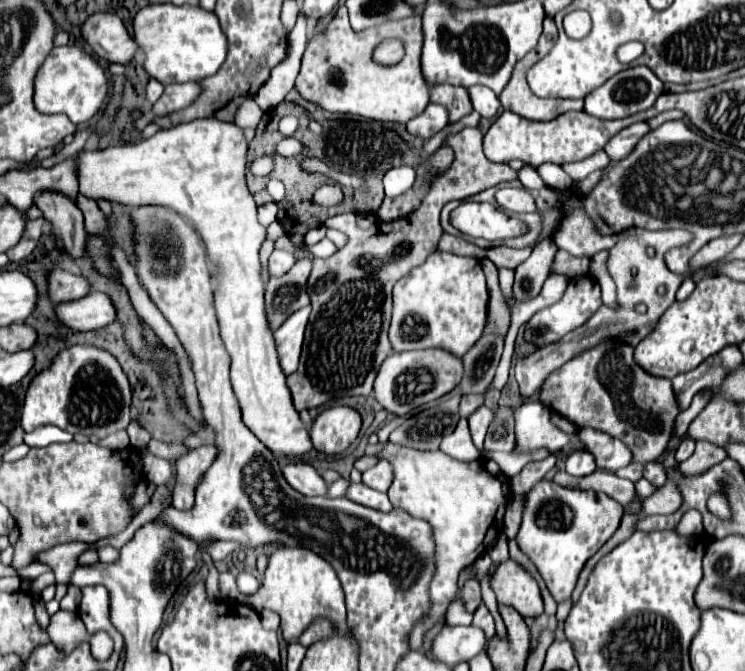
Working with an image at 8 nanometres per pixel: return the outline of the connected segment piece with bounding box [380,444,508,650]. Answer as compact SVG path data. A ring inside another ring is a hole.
M388 444L380 456L388 458L394 466L394 482L390 486L392 506L408 512L412 518L422 518L432 526L436 572L430 582L430 610L408 634L408 646L412 650L420 650L426 632L444 622L446 610L458 592L456 580L460 570L482 556L496 538L496 516L498 512L504 512L508 502L508 486L504 484L506 476L496 462L460 462L440 450L420 452Z

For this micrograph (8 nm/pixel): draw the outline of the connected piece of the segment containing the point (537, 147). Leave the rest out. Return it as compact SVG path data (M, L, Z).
M654 106L648 110L636 112L636 116L628 116L622 120L598 120L586 112L566 112L548 122L532 122L518 114L502 112L484 136L484 154L492 162L522 160L532 166L540 166L544 162L554 162L554 164L574 162L602 150L606 142L620 132L620 128L626 128L634 122L650 120L652 116L654 116Z

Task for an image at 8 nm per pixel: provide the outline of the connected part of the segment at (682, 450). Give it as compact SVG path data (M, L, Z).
M682 438L680 440L680 446L676 448L676 454L674 454L674 458L678 460L678 462L684 462L688 456L692 456L692 452L694 452L694 440L690 440L690 438Z

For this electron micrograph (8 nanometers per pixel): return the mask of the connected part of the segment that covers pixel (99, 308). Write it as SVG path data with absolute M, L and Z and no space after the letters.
M92 290L80 300L74 302L62 302L54 306L58 322L72 330L98 330L106 324L112 324L116 318L116 310L112 306L112 300L102 294Z

